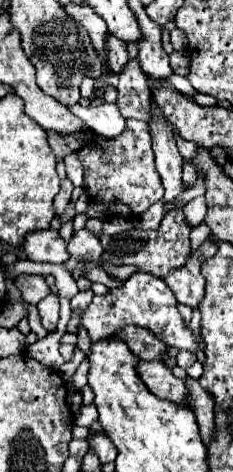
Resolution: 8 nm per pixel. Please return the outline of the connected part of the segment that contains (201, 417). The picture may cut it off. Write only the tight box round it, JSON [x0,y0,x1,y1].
[186,376,214,446]

